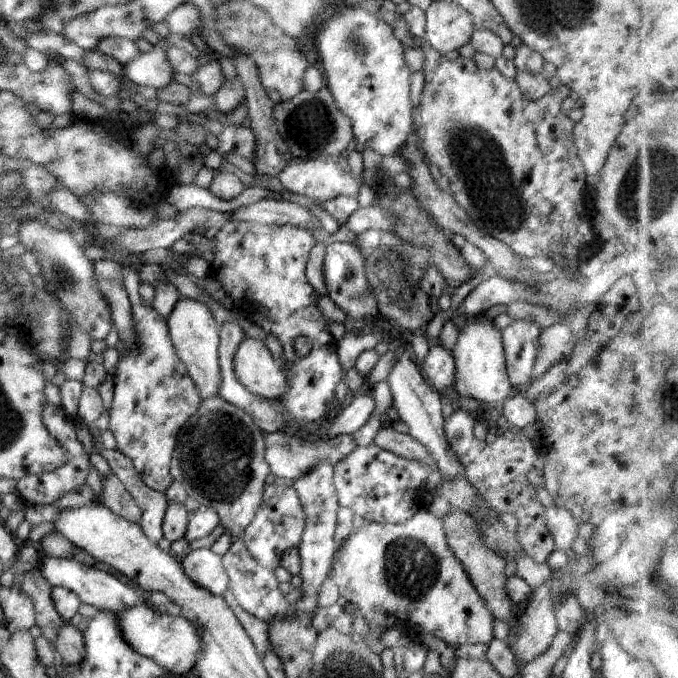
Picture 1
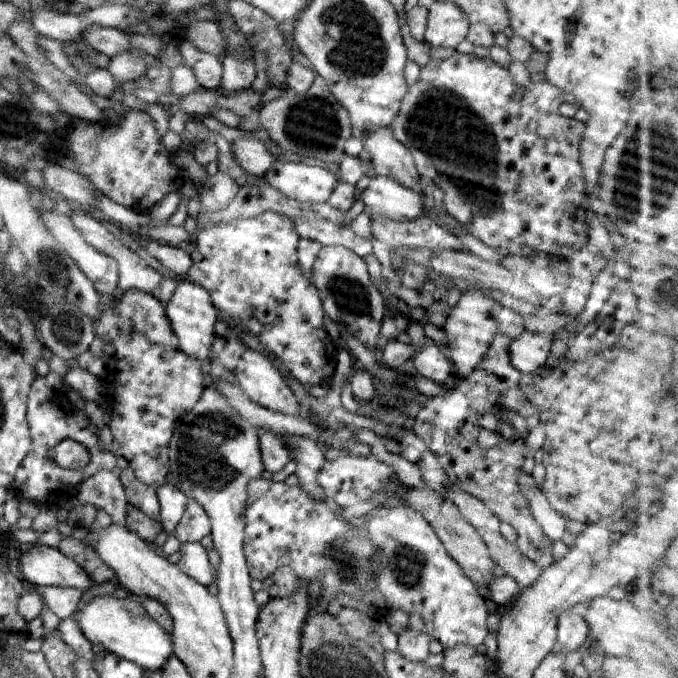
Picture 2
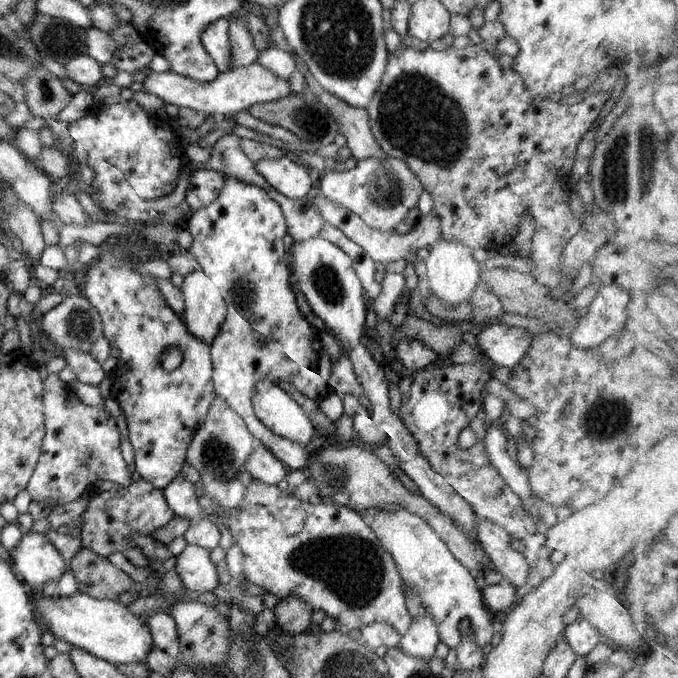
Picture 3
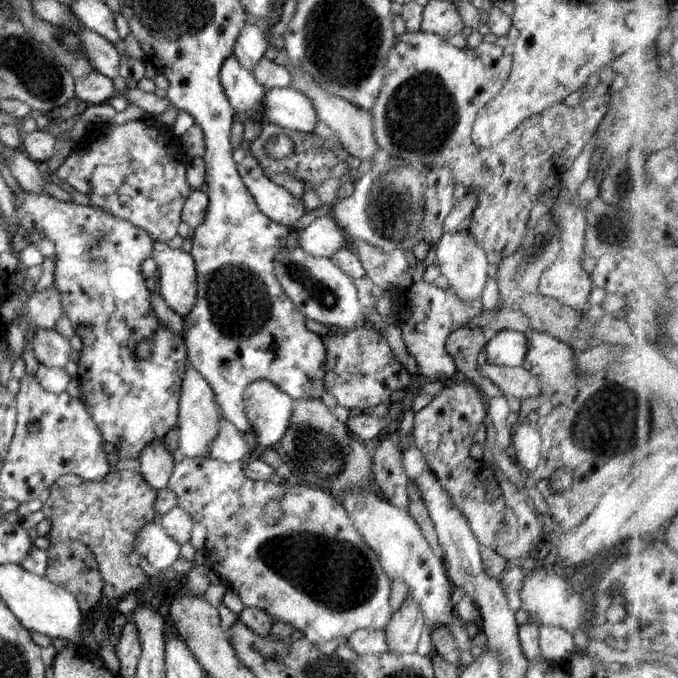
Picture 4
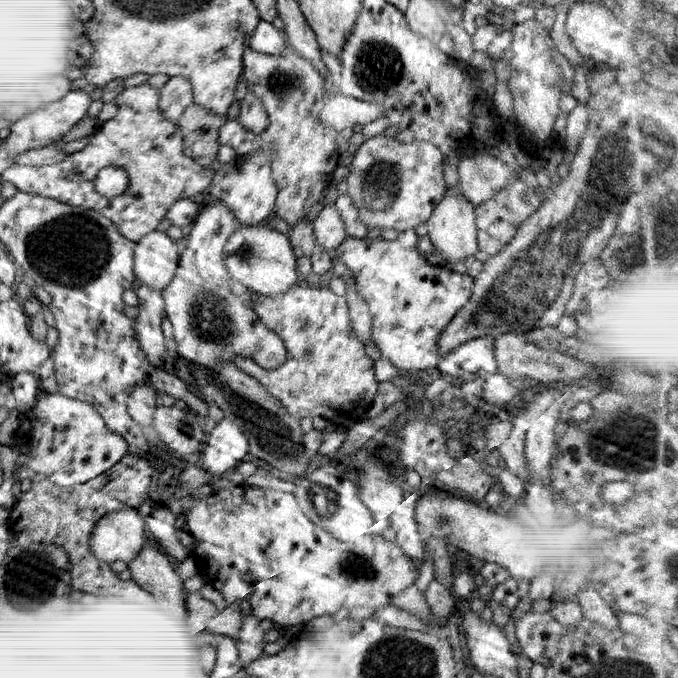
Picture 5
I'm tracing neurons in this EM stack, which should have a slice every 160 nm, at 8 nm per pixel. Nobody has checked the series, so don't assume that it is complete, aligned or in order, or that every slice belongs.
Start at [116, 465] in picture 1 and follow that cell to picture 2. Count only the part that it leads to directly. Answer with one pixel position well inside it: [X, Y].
[139, 495]

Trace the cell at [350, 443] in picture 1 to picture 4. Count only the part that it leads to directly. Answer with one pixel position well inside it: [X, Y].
[230, 446]

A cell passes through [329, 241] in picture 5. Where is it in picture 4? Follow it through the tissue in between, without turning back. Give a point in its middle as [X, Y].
[321, 239]

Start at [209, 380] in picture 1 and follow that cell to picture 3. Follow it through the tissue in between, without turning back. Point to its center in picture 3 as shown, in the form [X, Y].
[206, 309]

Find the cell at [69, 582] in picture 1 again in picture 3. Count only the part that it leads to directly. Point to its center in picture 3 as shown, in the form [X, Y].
[36, 561]

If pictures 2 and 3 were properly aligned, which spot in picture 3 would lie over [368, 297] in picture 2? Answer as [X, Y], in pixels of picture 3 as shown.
[359, 291]

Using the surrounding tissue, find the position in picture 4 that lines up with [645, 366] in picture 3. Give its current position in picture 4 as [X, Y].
[647, 361]

